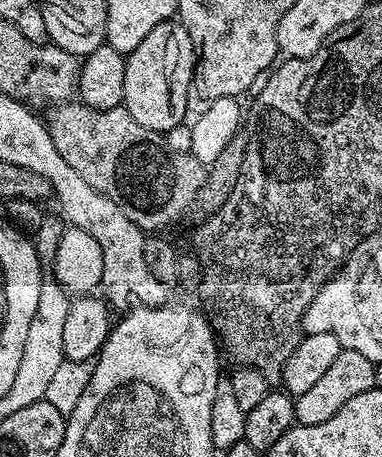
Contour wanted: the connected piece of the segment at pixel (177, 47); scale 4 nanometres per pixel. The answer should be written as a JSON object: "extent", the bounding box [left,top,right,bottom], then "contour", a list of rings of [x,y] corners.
{"extent":[122,18,196,133],"contour":[[[172,18],[162,20],[157,26],[153,26],[151,33],[137,46],[137,50],[126,53],[125,59],[125,94],[123,95],[122,107],[133,114],[136,122],[146,126],[154,132],[169,133],[178,124],[188,119],[187,95],[189,94],[189,82],[195,73],[196,58],[195,43],[189,38],[185,26],[179,23],[178,19]]]}

